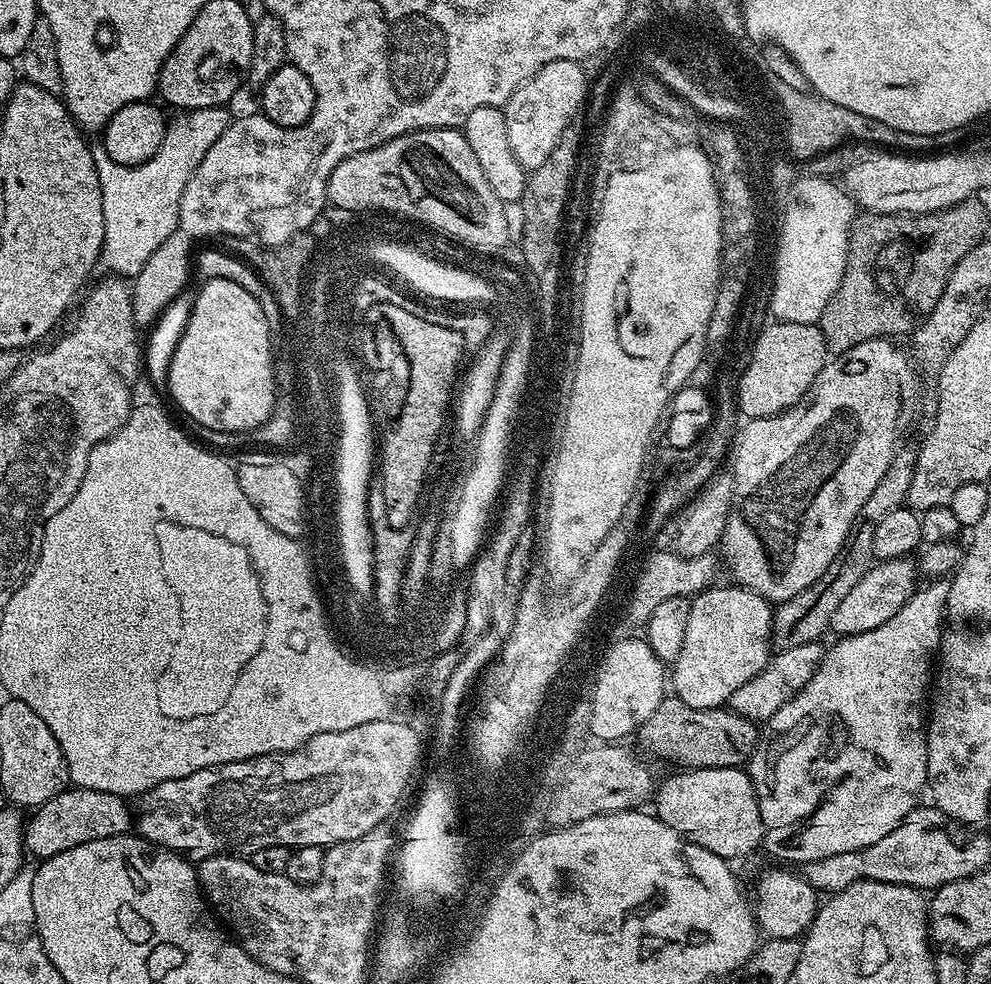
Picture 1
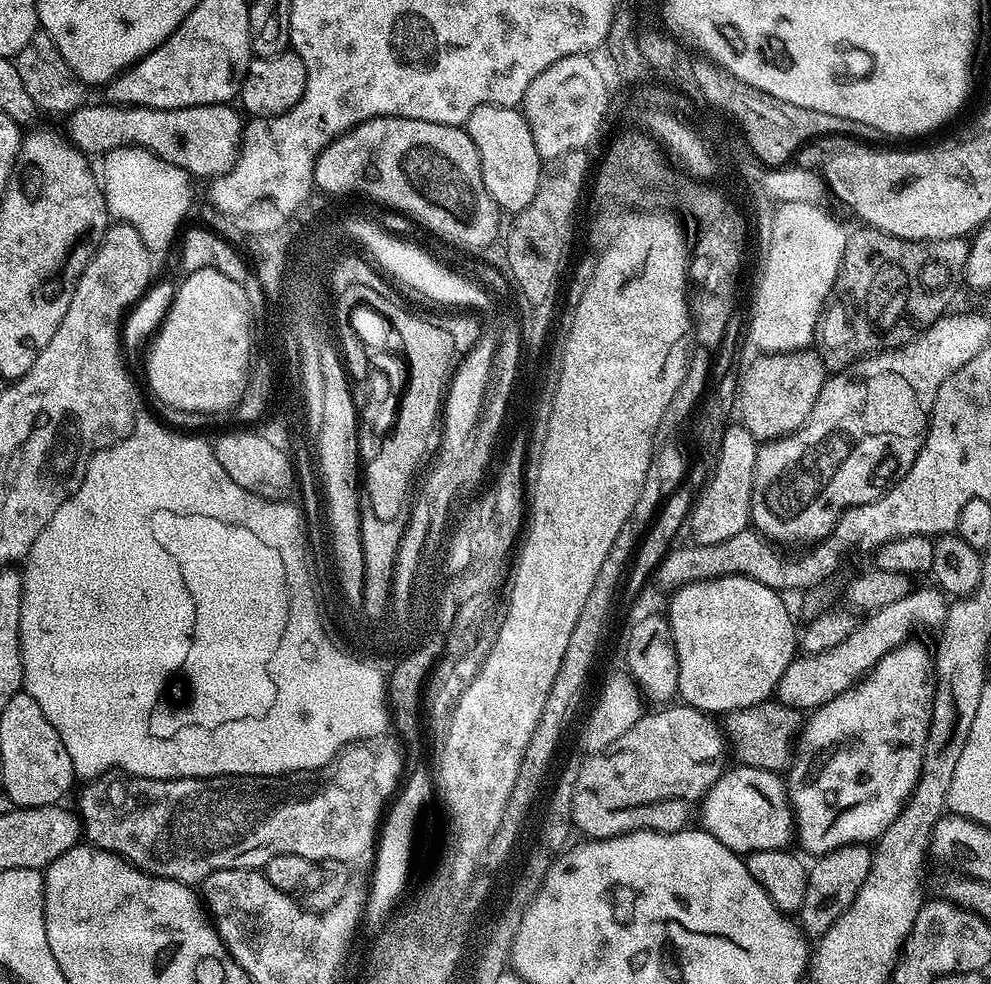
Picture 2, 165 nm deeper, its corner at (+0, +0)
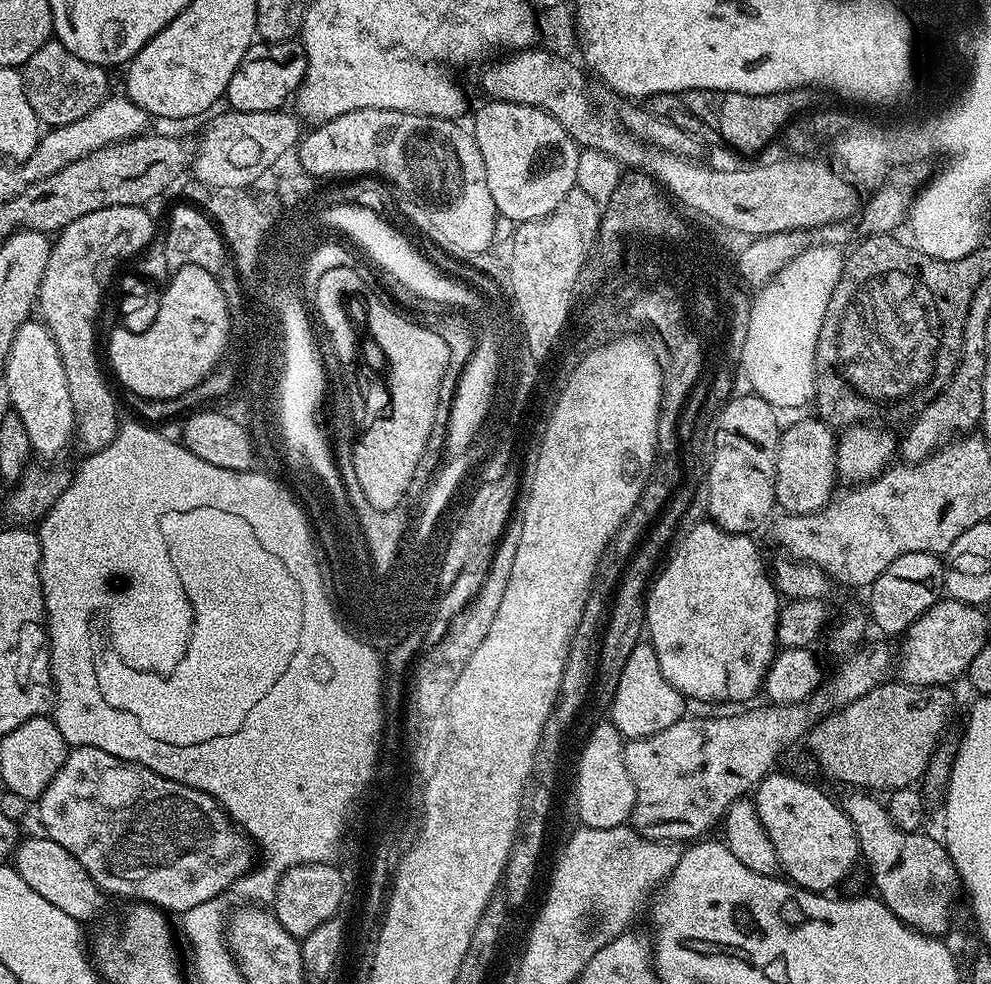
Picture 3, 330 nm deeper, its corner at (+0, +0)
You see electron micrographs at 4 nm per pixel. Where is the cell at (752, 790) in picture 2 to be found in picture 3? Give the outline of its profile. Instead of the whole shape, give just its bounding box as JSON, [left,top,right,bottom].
[754,771,861,893]

